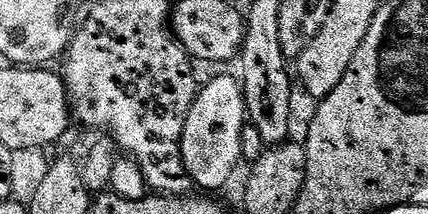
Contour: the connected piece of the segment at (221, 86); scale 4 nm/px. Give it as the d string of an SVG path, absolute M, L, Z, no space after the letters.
M214 77L207 85L203 84L199 88L182 128L182 162L186 168L186 176L197 188L198 185L202 188L199 190L214 191L210 189L222 189L229 183L234 168L242 161L240 131L246 124L248 124L246 100L242 94L241 84L235 78L233 81L230 77Z

